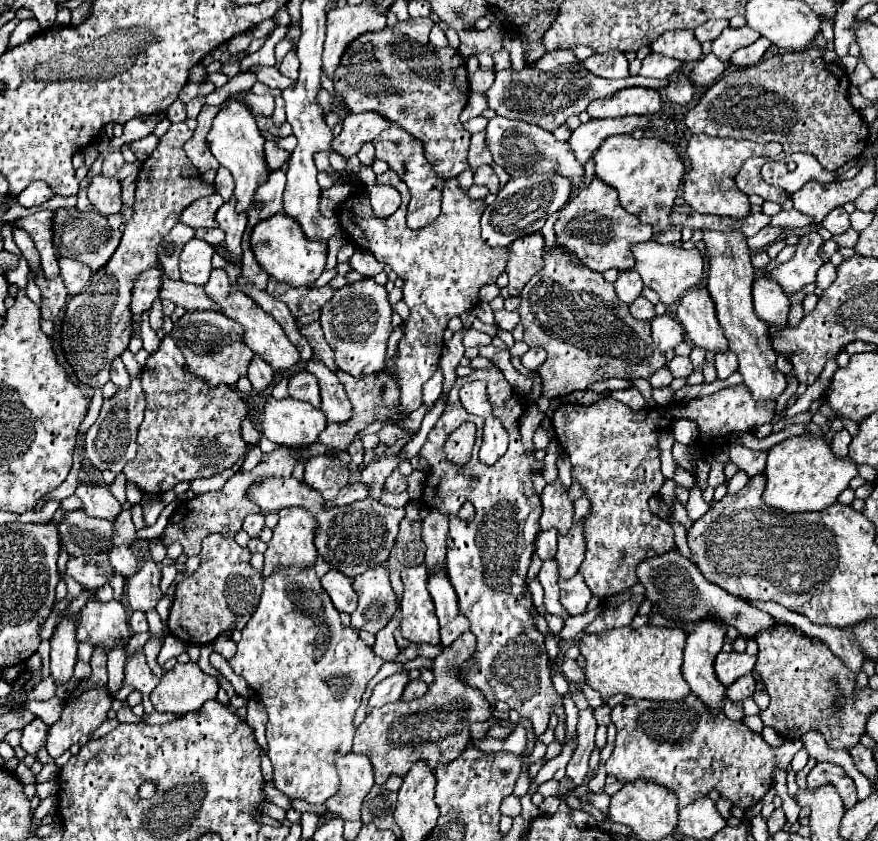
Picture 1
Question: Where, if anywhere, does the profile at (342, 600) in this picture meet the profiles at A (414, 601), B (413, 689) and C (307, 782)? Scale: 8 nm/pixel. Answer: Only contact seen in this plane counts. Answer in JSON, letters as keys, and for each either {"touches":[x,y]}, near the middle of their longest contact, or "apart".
{"A":"apart","B":"apart","C":{"touches":[329,596]}}

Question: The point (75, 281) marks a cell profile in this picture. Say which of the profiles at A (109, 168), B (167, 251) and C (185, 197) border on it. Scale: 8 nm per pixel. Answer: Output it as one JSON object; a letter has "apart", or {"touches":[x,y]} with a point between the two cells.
{"A":"apart","B":"apart","C":{"touches":[84,288]}}

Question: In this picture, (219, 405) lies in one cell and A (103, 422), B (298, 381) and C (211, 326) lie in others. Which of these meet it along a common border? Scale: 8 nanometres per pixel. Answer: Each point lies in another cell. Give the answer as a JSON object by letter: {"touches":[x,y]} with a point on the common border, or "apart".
{"A":{"touches":[140,424]},"B":"apart","C":{"touches":[190,372]}}

